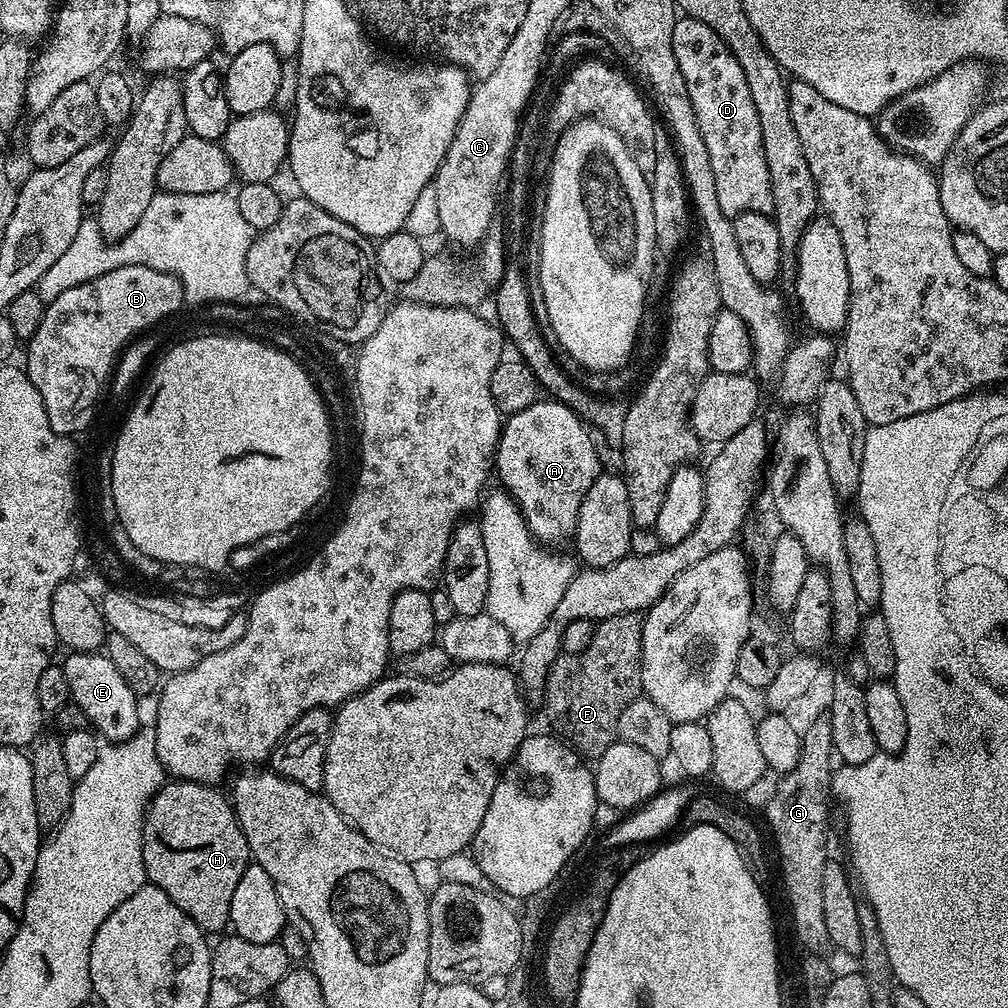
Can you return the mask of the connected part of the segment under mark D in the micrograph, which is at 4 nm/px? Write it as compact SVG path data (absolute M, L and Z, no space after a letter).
M687 18L677 19L674 26L674 58L678 58L678 70L682 70L698 120L700 143L714 172L718 206L733 218L747 212L771 213L770 170L762 150L762 126L758 126L758 110L754 110L754 98L750 98L750 86L746 86L738 58L710 26Z

